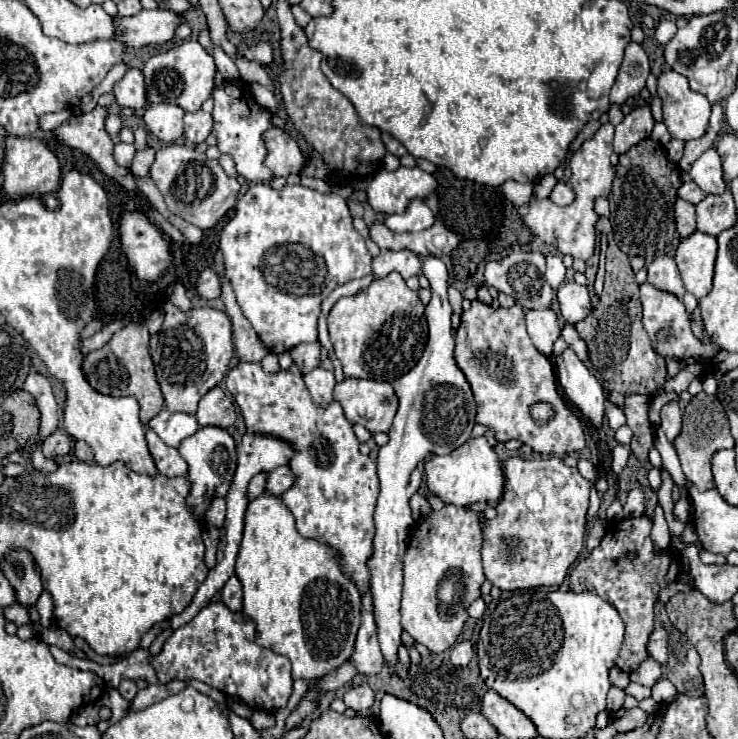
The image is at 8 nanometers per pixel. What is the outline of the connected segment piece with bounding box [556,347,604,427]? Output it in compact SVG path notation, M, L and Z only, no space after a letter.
M568 347L562 355L556 357L556 371L566 401L578 407L594 427L600 427L604 419L602 387L596 377L590 375L584 363L576 357L572 347Z

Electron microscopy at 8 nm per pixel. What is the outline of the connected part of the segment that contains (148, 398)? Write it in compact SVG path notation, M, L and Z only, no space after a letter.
M128 323L112 339L98 351L88 353L82 361L82 373L86 373L86 381L94 387L94 391L110 397L136 397L140 403L140 419L142 425L148 425L152 417L156 417L164 405L162 391L156 381L154 363L148 353L148 329L140 323Z

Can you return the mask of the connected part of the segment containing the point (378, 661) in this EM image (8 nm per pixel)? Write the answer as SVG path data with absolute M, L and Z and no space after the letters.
M370 595L362 597L362 625L358 629L356 647L354 647L354 653L350 659L354 661L356 669L364 675L376 675L384 667L382 651L378 645L378 631L376 631L376 623L374 623L372 597Z

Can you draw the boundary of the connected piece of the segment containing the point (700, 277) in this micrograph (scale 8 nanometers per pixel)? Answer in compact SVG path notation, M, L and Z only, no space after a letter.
M694 231L688 239L682 239L676 249L676 265L684 279L686 291L696 299L702 299L712 289L714 261L716 261L718 243L716 237Z

